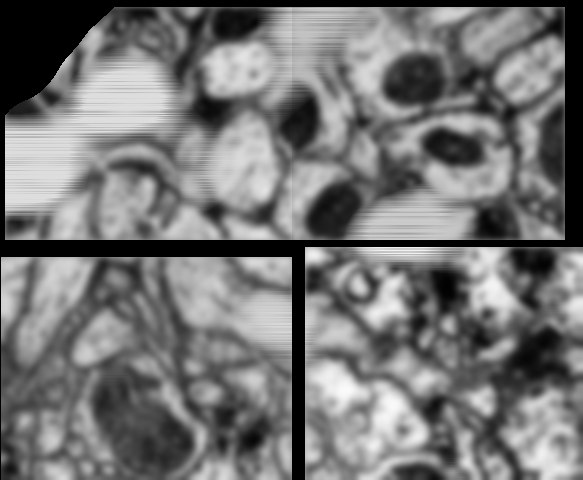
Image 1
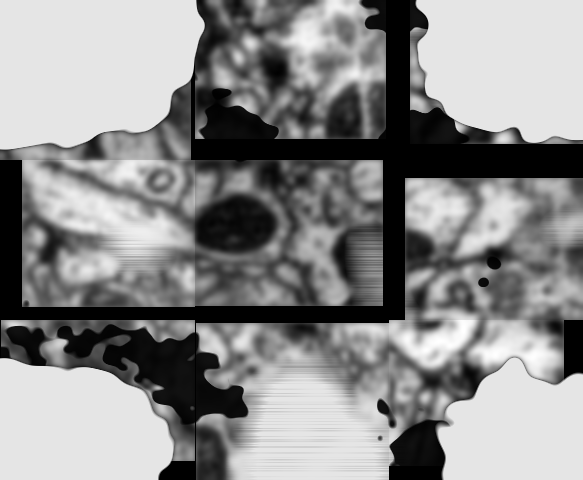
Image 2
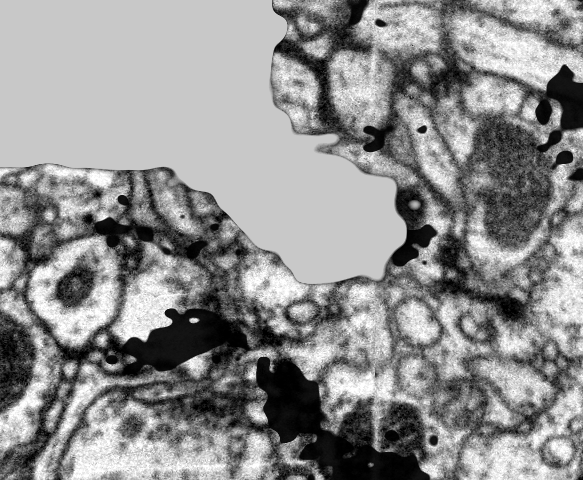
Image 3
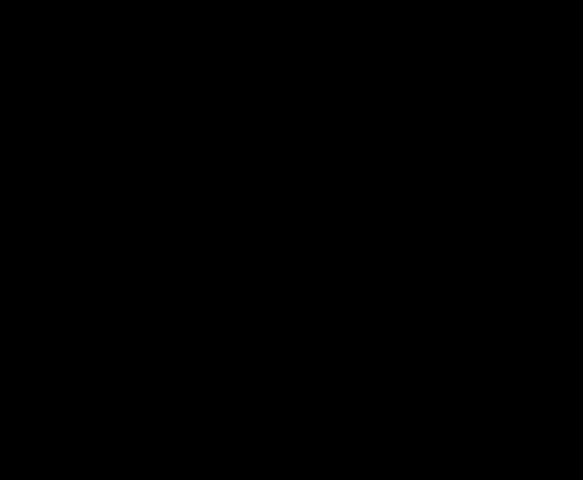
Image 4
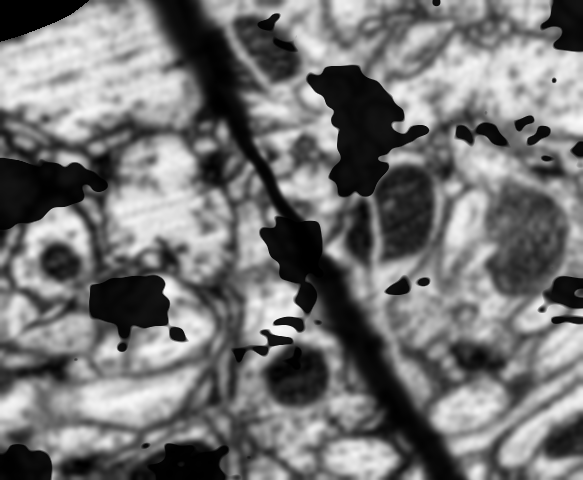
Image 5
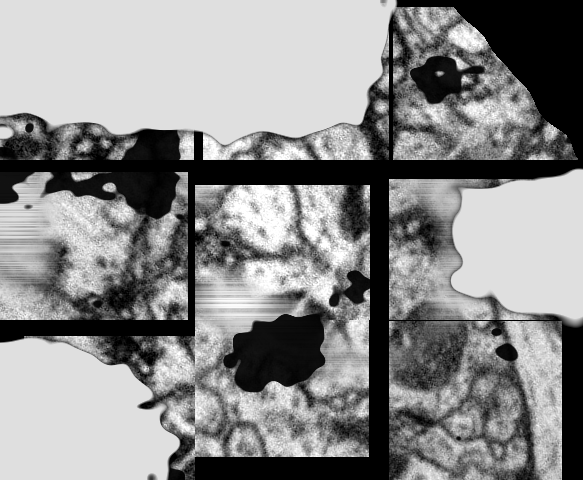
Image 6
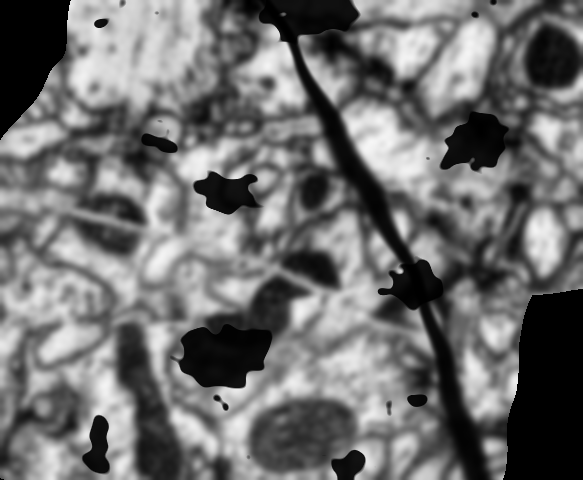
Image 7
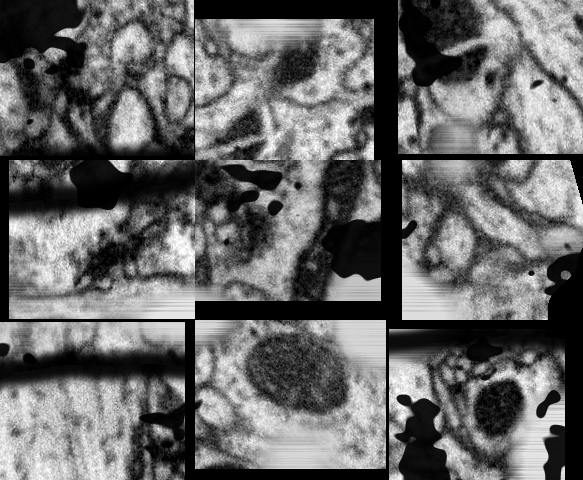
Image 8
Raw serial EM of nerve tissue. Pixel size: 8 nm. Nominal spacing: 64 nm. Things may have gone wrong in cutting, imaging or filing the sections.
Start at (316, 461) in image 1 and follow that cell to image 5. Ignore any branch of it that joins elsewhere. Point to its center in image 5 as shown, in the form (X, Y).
(389, 222)

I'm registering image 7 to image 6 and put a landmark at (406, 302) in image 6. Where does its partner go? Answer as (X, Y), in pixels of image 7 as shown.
(333, 393)

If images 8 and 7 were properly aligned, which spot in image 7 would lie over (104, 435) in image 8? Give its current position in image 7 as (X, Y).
(176, 14)

